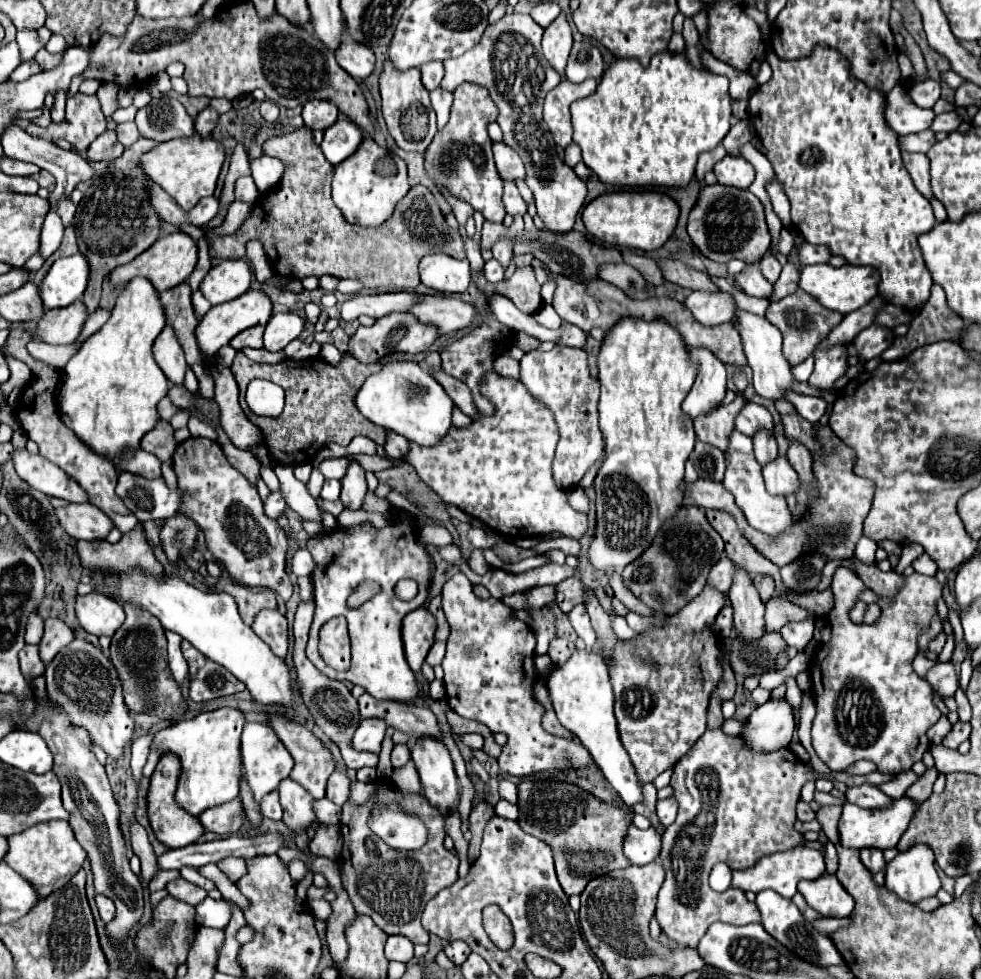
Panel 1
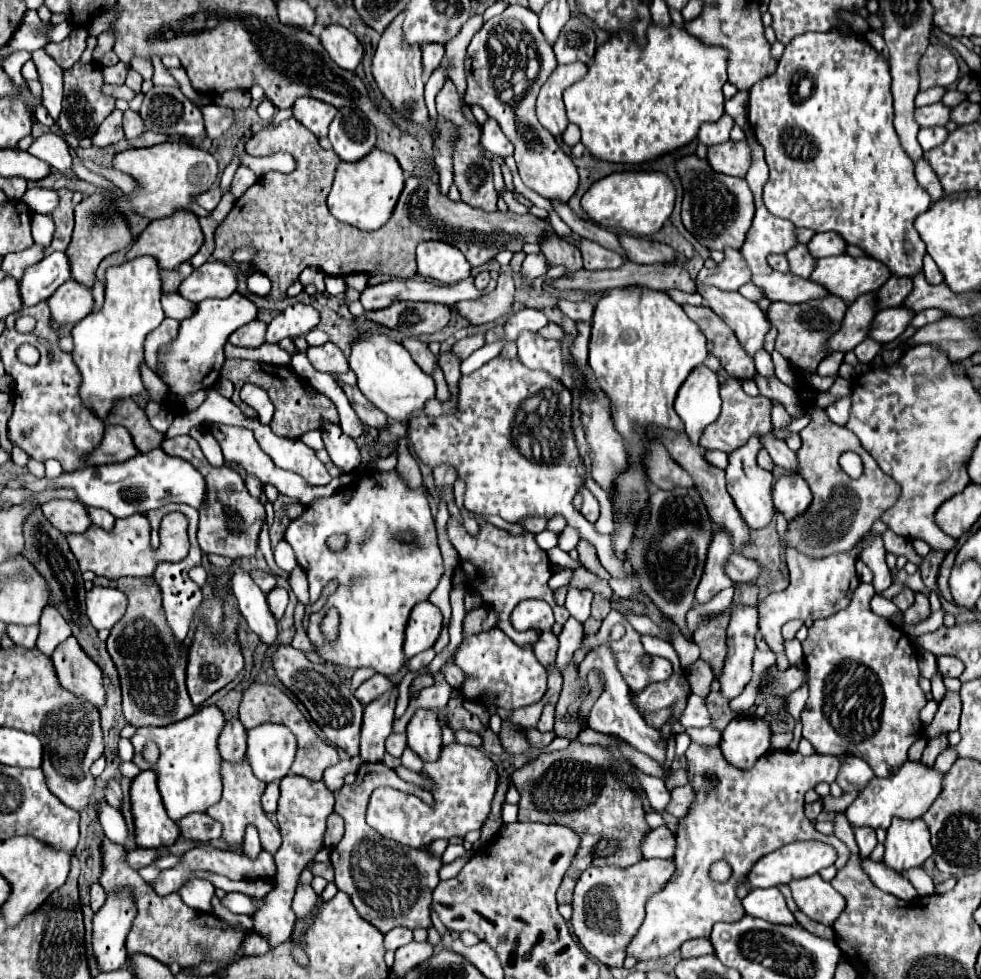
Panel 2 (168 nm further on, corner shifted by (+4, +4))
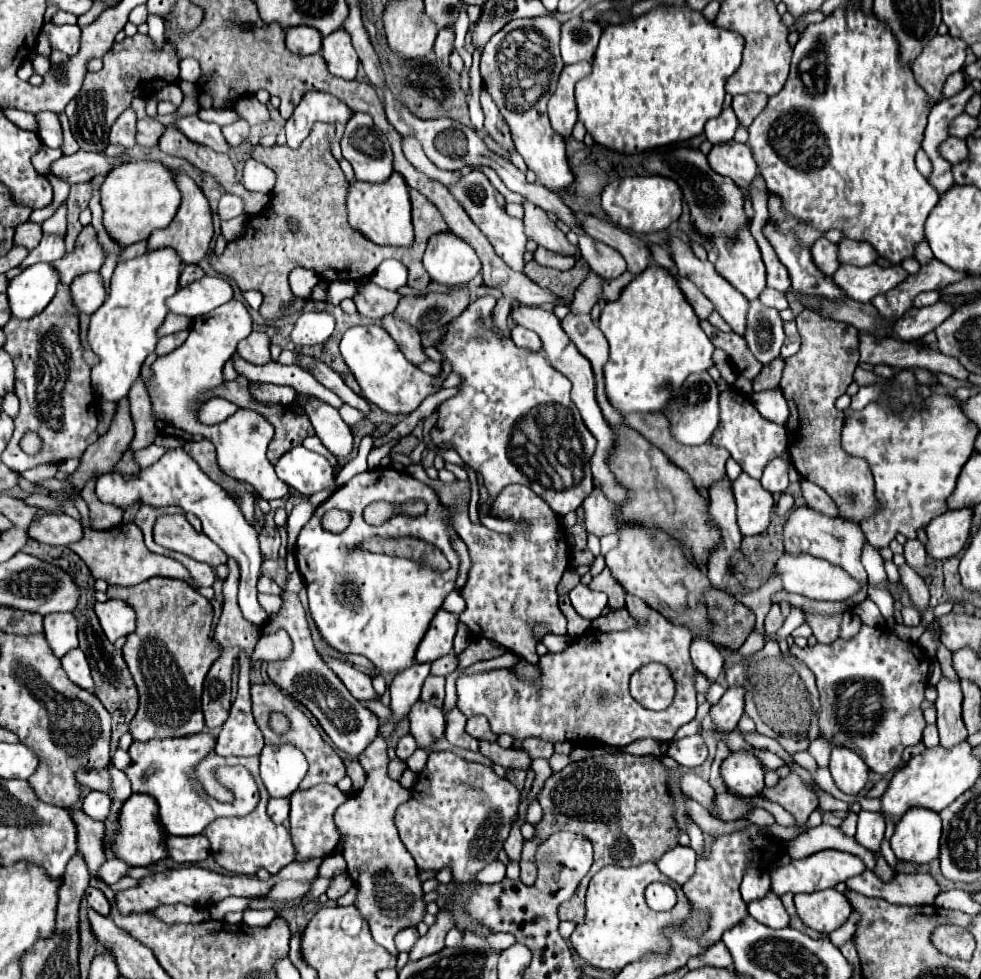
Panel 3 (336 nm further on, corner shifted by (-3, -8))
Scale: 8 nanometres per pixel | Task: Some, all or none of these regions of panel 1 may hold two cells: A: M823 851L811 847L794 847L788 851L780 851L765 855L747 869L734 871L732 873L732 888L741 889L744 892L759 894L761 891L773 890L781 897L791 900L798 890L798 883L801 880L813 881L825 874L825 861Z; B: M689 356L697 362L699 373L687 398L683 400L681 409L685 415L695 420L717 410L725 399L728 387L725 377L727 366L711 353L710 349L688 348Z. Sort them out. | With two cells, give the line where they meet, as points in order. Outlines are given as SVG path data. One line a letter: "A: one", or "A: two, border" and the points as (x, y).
A: one
B: one

